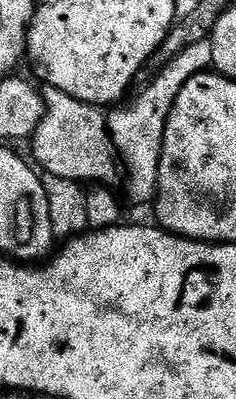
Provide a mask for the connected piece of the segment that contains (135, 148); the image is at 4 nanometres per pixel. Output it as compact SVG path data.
M204 39L183 49L183 53L179 53L174 59L168 60L163 70L153 78L152 83L142 90L145 92L134 103L126 102L124 105L114 106L108 112L109 135L113 138L116 154L123 164L124 174L125 171L129 174L131 202L149 204L154 202L157 194L157 178L159 177L165 126L167 117L175 105L175 97L179 97L179 89L183 89L183 85L187 85L191 77L208 72L212 66L211 45L208 39Z

